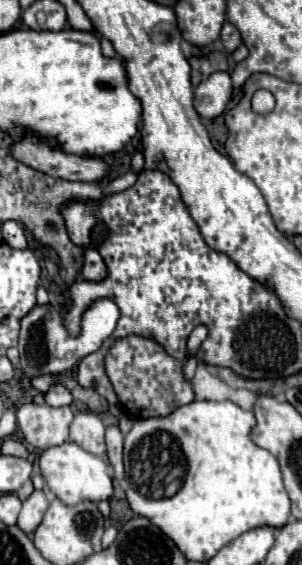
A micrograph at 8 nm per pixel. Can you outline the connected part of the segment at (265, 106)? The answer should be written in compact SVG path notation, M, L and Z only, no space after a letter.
M260 89L254 94L251 106L254 112L266 114L274 109L275 98L269 91Z

